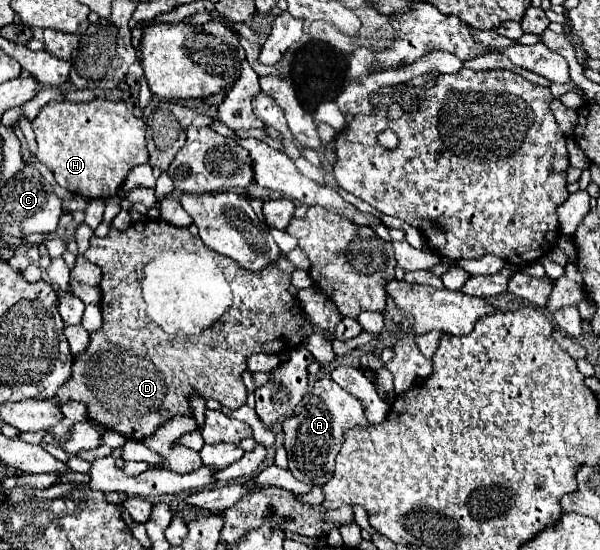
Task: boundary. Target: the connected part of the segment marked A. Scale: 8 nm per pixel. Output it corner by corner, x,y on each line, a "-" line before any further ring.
330,377
318,379
312,385
312,393
310,393
306,409
302,409
298,415
288,417
282,423
290,473
298,481
304,481
310,485
324,485
326,481
330,481
334,473
334,457
338,455
342,447
344,433
352,427
366,427
366,425
368,421
362,413
362,403
356,397
346,393

